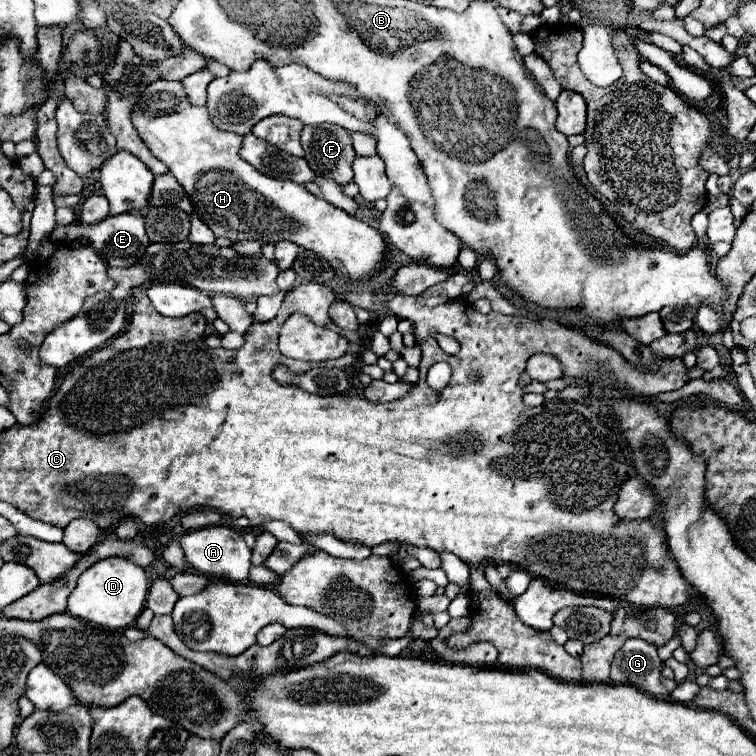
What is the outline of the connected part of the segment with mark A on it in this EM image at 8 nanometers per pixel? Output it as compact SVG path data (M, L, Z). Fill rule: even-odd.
M210 526L210 528L200 528L194 532L188 532L182 540L180 546L186 554L188 564L192 564L200 574L212 576L212 578L224 578L230 582L246 582L248 572L250 572L250 548L246 546L242 534L234 528L226 526Z

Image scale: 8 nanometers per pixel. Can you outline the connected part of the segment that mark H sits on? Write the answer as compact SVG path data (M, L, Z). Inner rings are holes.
M158 80L150 84L138 104L132 112L132 124L138 130L142 142L148 146L148 150L168 166L168 170L174 174L174 178L180 182L180 186L186 190L186 194L192 198L194 204L194 216L198 216L214 234L216 238L224 236L232 242L240 240L260 240L260 242L282 242L290 240L306 250L312 250L320 256L324 256L330 266L336 270L338 276L350 278L350 280L364 280L370 278L376 270L384 264L384 238L378 230L370 228L362 220L346 214L340 208L334 208L324 198L316 198L310 194L302 184L296 184L292 180L276 180L270 176L264 176L256 168L252 168L246 160L240 158L240 146L242 136L234 132L224 132L216 128L208 116L206 106L194 106L190 104L182 82L174 80Z

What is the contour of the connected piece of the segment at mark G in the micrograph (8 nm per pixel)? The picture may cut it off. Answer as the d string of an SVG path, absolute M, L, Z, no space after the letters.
M630 638L612 660L610 682L634 686L654 698L668 698L670 692L660 682L660 670L662 660L656 648L640 638Z

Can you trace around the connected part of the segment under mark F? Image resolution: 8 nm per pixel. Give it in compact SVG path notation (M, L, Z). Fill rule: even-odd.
M334 124L304 126L302 148L306 152L304 158L318 176L334 180L340 186L354 180L352 162L356 152L352 148L352 136L344 128Z

